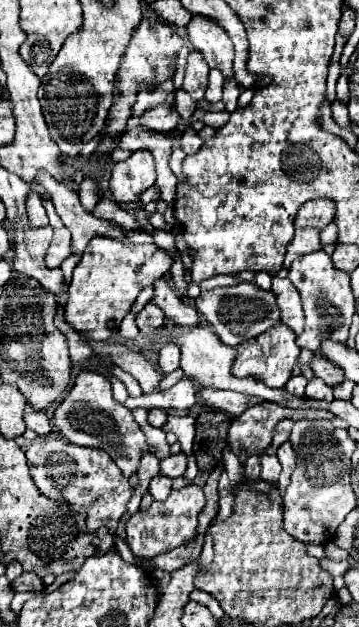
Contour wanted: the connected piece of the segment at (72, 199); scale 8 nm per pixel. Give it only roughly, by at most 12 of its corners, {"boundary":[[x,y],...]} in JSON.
{"boundary":[[48,171],[36,181],[50,191],[56,213],[72,233],[72,251],[84,251],[96,235],[122,239],[120,227],[96,219],[78,195]]}

